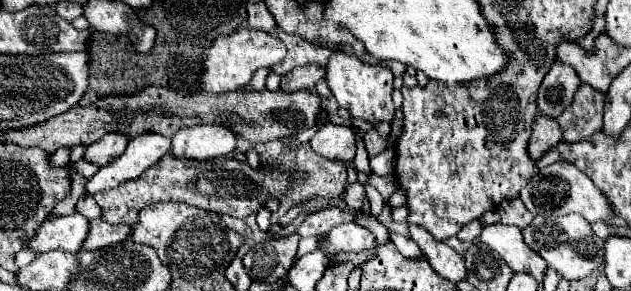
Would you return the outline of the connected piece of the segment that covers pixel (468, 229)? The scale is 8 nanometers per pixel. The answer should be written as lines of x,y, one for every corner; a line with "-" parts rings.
473,220
473,222
469,222
469,224
465,224
461,230
459,230
459,234
457,234
457,238
459,240
473,240
473,238
477,238
479,234
481,234
481,222
479,220

